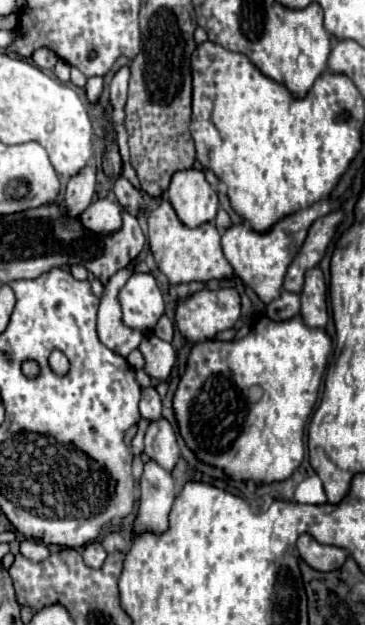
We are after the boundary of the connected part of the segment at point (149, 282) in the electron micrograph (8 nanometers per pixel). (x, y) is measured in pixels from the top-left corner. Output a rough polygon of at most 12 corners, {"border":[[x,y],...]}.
{"border":[[133,273],[119,291],[123,323],[143,335],[165,309],[151,273]]}

